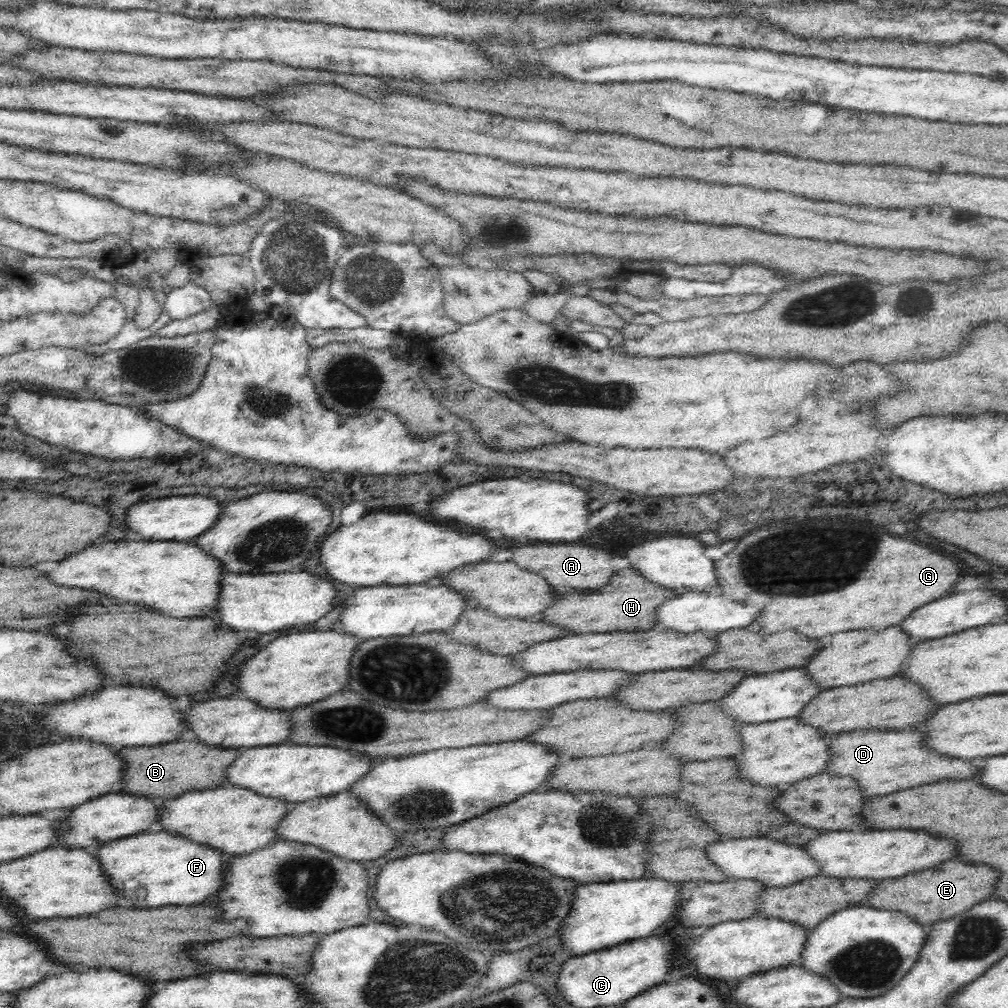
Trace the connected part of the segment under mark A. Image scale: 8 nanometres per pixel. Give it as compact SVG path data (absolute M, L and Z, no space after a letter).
M538 544L538 546L520 546L512 548L512 562L518 566L538 572L546 578L546 582L556 588L558 592L568 592L572 590L597 590L610 582L612 576L612 566L610 566L610 556L602 550L592 550L586 546L578 544Z

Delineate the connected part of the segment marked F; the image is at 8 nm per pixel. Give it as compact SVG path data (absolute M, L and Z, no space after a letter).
M166 831L138 833L105 842L98 848L96 858L112 888L140 910L210 901L222 886L227 859L212 847L198 845Z

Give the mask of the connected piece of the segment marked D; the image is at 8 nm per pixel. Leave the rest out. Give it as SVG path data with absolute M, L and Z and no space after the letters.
M852 731L852 734L837 733L830 736L826 743L832 756L823 772L854 779L858 783L860 795L866 800L874 796L886 796L904 788L914 788L920 784L932 784L942 778L948 780L978 778L976 764L972 764L970 760L944 758L934 752L928 752L924 740L914 732Z

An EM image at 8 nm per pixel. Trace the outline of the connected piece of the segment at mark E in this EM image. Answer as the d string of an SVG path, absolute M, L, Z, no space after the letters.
M942 862L922 872L906 874L902 878L882 880L868 892L861 905L880 908L880 910L896 910L902 912L912 921L916 921L925 932L931 930L936 921L950 918L968 910L971 906L984 902L994 890L998 880L998 872L984 864L962 864L962 862Z

